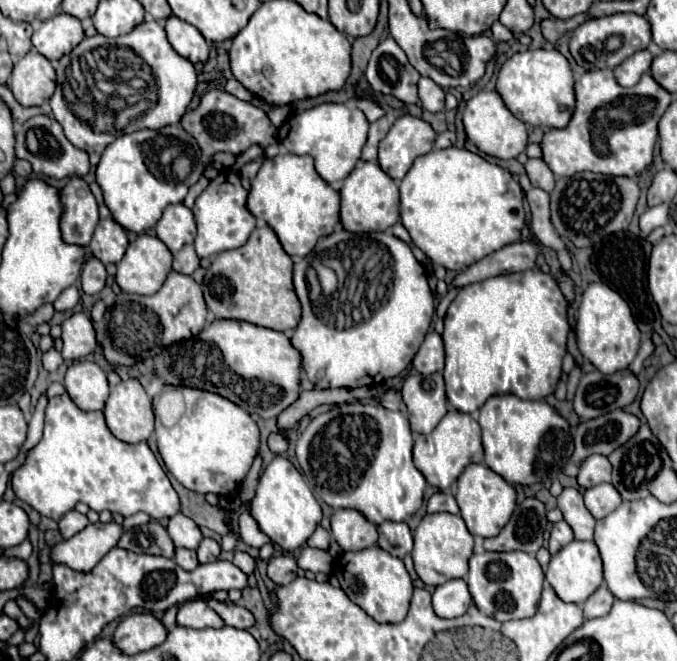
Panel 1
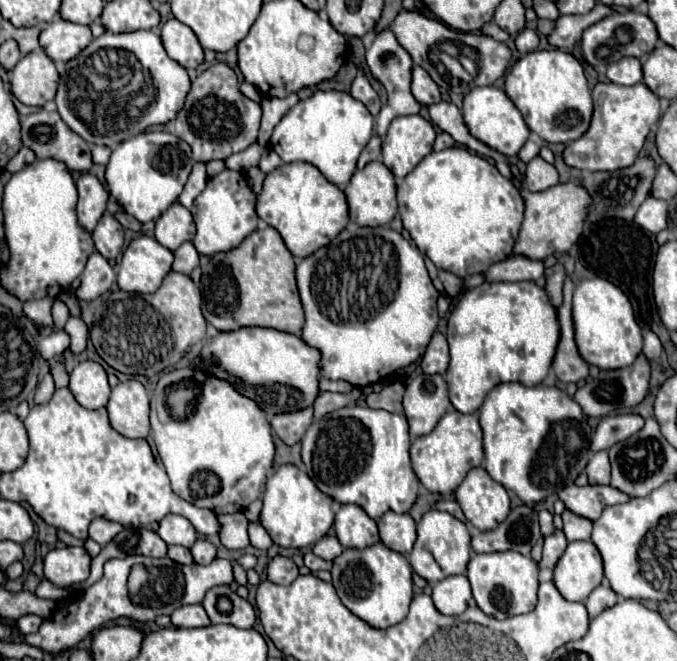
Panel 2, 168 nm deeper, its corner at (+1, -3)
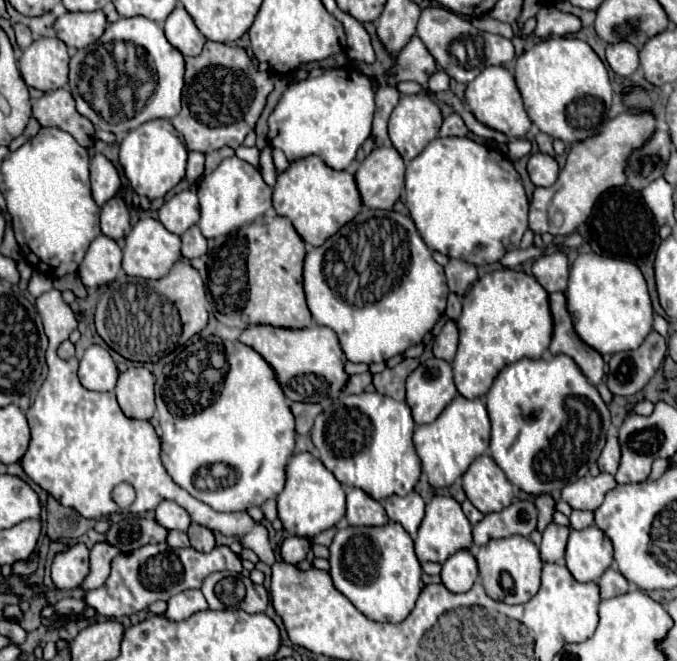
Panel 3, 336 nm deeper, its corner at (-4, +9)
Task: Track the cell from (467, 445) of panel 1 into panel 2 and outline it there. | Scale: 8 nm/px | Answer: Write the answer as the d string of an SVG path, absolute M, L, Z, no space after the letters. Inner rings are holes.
M457 410L447 412L431 434L419 436L411 444L411 464L417 478L429 492L437 492L443 496L455 492L455 488L463 482L465 474L471 468L481 466L481 462L483 462L483 434L475 414L461 414Z

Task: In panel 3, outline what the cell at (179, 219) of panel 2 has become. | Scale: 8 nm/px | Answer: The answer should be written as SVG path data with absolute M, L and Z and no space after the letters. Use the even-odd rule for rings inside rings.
M182 190L168 198L158 208L158 220L174 234L184 234L190 226L200 220L198 198L192 190Z

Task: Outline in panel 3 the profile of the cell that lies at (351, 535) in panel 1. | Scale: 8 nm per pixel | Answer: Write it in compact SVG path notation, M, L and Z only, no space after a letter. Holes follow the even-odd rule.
M350 488L346 494L346 518L350 526L384 526L388 514L378 500L372 500L364 490Z

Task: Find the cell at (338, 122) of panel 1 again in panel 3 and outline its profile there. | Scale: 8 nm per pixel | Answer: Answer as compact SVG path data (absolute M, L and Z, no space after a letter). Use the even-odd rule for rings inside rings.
M338 68L338 70L328 70L322 76L306 78L300 82L292 82L280 96L276 108L272 110L268 118L268 140L272 148L280 148L288 162L306 158L306 156L320 156L330 168L334 170L346 170L354 156L356 150L364 144L364 140L370 136L372 128L372 114L374 114L374 82L364 76L356 68Z

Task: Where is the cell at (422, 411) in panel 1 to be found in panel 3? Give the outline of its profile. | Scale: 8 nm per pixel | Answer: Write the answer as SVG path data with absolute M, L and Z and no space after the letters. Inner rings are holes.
M428 358L406 378L406 402L412 408L412 418L416 424L430 424L432 420L436 420L454 396L456 386L452 380L452 366L446 360Z

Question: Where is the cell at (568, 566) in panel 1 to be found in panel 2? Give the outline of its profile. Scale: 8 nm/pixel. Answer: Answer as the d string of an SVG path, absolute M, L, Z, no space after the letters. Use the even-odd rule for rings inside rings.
M569 542L553 570L553 582L559 594L571 602L585 602L603 580L603 560L597 546L587 542Z

